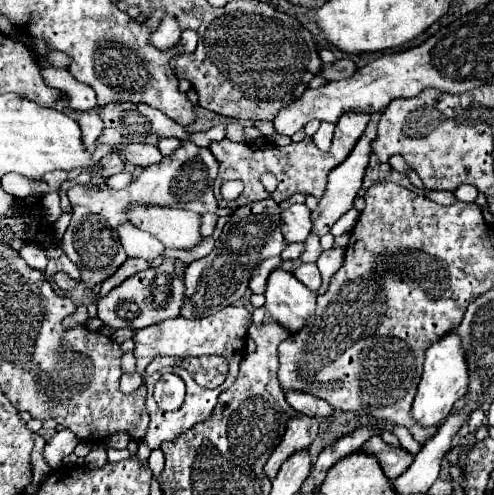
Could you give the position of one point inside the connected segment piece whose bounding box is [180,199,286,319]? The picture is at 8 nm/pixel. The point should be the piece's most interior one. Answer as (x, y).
(252, 234)

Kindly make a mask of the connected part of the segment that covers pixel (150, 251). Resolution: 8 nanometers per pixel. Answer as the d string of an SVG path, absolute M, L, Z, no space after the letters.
M130 221L120 225L118 233L120 233L120 243L124 245L124 251L128 253L128 257L138 257L138 259L150 261L164 253L164 245L156 237L152 237L150 233L144 233Z

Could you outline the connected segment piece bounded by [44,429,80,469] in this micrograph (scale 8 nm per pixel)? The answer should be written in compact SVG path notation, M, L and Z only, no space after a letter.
M62 429L58 431L44 447L44 459L50 465L50 469L56 469L62 465L62 459L74 451L74 447L80 443L80 439L70 431Z

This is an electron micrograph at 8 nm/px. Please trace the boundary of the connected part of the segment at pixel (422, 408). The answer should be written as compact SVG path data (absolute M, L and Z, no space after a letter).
M446 333L432 349L426 353L424 373L418 383L418 393L412 405L414 419L424 427L436 427L450 415L454 403L468 393L468 365L464 361L464 349L460 345L460 337L456 333Z

